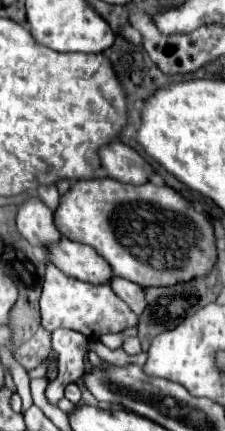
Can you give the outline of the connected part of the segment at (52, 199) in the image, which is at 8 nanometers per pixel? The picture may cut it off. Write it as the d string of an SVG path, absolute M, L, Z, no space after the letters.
M50 185L50 187L38 187L36 193L38 193L38 197L40 197L52 211L58 209L58 199L60 199L60 195L58 195L56 185Z

